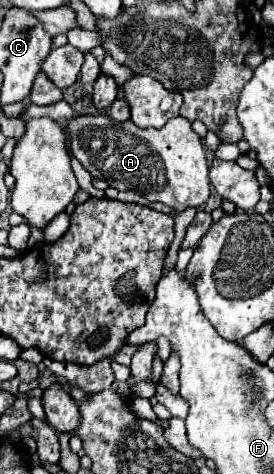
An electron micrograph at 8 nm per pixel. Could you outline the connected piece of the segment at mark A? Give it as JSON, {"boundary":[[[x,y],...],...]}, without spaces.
{"boundary":[[[78,115],[70,121],[66,131],[70,137],[70,151],[84,165],[84,169],[92,177],[106,181],[118,191],[136,191],[148,201],[160,201],[164,205],[170,205],[178,213],[188,207],[198,209],[210,197],[210,177],[204,145],[202,139],[192,131],[190,121],[184,117],[170,119],[162,129],[140,129],[132,121],[114,123],[106,115]]]}

